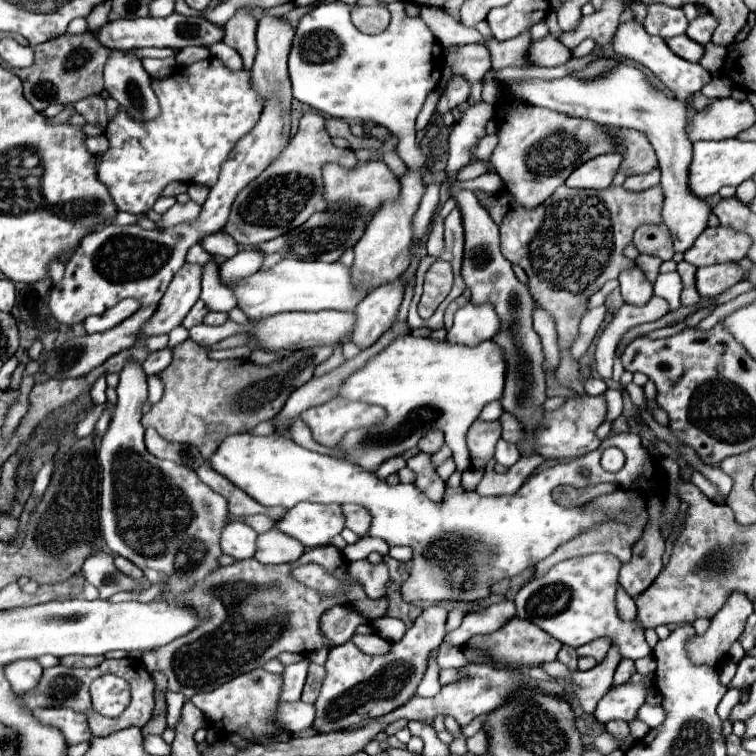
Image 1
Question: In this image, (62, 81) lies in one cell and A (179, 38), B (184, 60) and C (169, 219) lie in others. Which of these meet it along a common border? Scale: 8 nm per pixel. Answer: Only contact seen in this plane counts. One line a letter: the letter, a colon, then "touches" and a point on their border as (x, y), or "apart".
A: touches (100, 42)
B: apart
C: apart

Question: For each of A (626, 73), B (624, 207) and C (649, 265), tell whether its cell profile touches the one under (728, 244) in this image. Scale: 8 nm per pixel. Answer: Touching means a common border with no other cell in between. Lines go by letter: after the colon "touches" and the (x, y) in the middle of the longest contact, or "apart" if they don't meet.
A: touches (696, 238)
B: apart
C: apart

